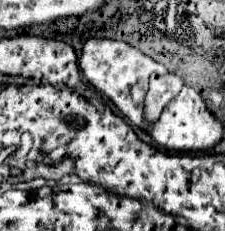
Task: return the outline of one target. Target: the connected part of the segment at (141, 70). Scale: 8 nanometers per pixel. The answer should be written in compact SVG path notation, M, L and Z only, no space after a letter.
M89 38L83 46L79 66L85 74L85 78L99 92L109 96L109 100L119 108L119 112L127 120L131 120L135 126L143 124L143 100L145 100L145 94L149 88L151 74L167 72L167 68L163 64L151 60L149 56L145 56L137 48L129 46L127 42L117 42L117 40L109 40L109 38Z

